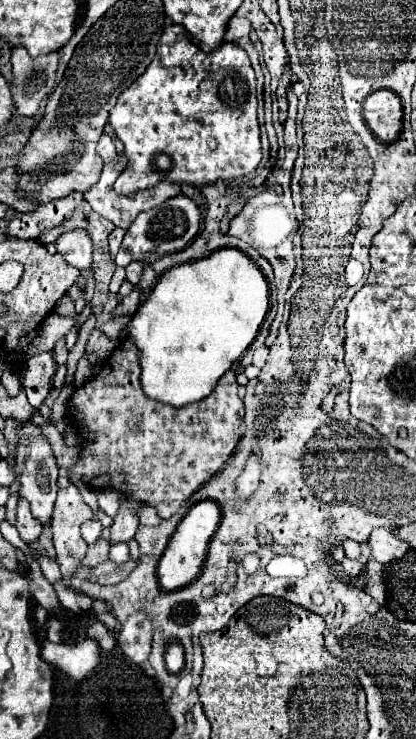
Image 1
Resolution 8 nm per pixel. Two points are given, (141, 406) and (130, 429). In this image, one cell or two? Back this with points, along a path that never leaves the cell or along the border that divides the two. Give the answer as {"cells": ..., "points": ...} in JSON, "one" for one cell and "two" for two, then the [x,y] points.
{"cells":"one","points":[[134,418]]}

